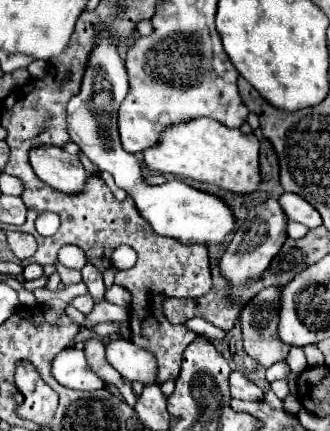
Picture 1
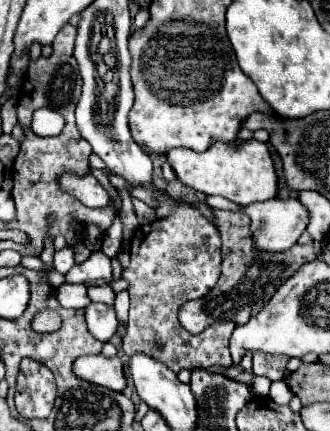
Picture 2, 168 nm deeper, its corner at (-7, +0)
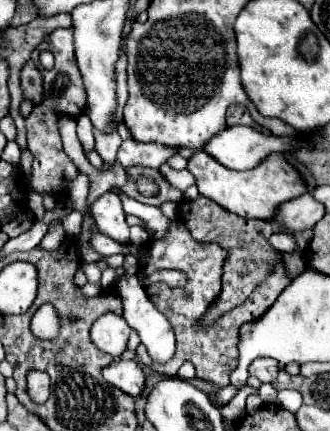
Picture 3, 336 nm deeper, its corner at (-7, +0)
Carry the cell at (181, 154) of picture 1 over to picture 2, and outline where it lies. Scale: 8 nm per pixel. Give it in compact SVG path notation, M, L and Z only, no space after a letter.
M247 141L241 147L231 147L231 143L213 143L209 151L197 153L191 149L171 149L167 153L177 179L183 185L193 187L205 195L221 195L237 205L251 205L255 201L267 201L277 197L277 173L269 149L261 141Z

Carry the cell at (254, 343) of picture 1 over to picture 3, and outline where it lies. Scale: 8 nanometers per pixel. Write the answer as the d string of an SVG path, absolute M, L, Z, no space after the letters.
M255 359L249 367L249 375L255 375L261 383L273 383L277 379L279 365L275 359Z

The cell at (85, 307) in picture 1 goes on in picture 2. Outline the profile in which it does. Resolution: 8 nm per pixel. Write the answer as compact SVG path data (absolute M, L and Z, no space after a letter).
M91 303L85 311L87 311L89 333L101 343L107 343L117 333L117 327L119 327L115 309L105 303Z

